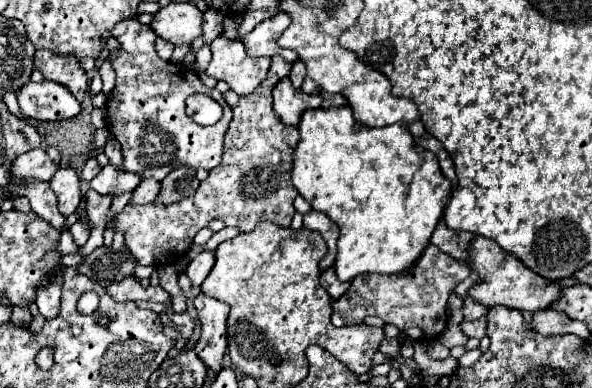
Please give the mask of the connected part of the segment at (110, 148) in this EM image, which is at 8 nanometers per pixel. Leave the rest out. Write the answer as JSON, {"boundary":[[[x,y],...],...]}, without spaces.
{"boundary":[[[111,136],[109,140],[107,140],[107,144],[105,144],[103,152],[107,154],[107,158],[109,158],[111,166],[115,166],[115,168],[123,170],[123,160],[121,160],[121,148],[119,148],[119,142],[117,142],[117,140],[113,138],[113,136]]]}

